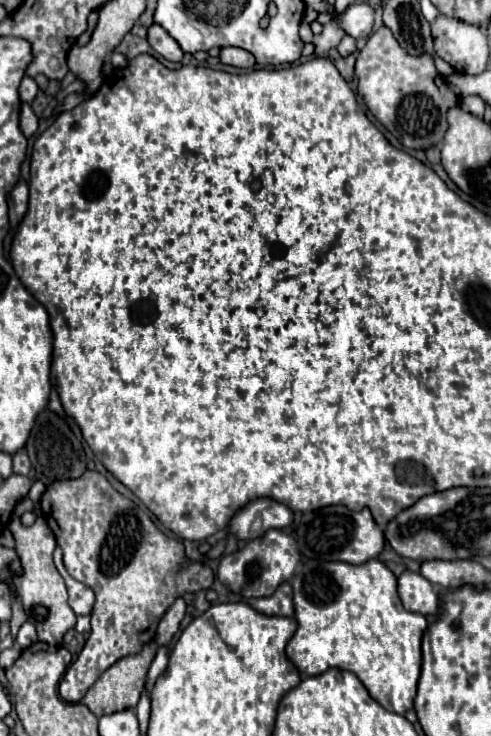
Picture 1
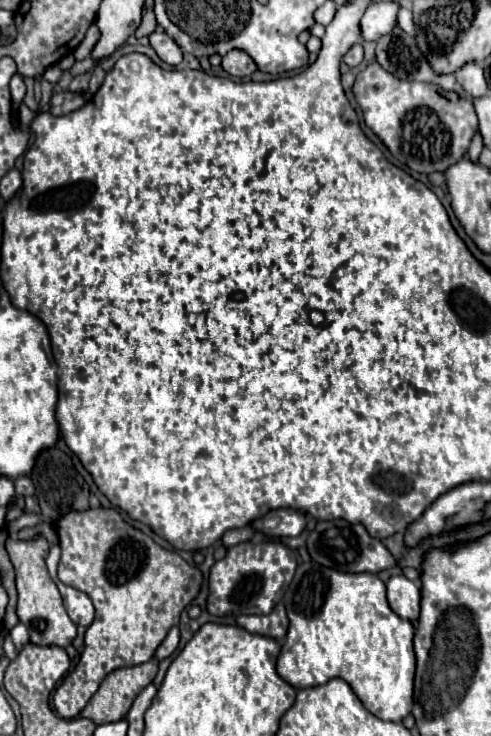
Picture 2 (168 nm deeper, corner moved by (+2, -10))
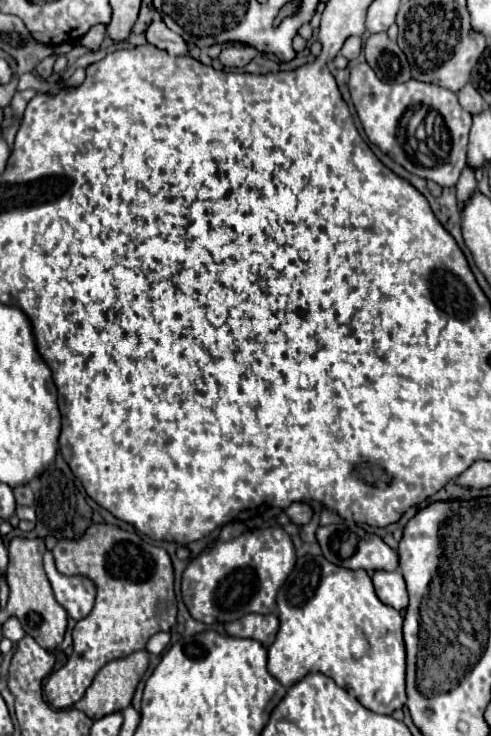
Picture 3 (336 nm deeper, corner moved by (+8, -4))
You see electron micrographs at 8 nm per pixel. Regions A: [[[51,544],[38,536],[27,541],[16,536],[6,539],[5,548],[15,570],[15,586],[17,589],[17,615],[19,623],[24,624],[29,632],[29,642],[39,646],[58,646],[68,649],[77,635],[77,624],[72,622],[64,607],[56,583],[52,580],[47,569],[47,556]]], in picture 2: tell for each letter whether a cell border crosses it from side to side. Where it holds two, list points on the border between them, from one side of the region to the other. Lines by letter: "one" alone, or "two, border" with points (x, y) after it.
A: one

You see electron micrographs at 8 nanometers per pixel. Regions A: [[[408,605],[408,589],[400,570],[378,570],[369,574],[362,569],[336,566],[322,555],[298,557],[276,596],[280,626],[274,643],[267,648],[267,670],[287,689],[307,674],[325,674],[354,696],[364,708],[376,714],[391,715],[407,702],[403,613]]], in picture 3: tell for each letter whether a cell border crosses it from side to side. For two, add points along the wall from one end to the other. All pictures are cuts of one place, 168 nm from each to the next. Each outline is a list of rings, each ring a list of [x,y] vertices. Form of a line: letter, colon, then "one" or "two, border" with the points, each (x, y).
A: two, border (371, 574), (371, 581), (377, 597), (402, 613)

